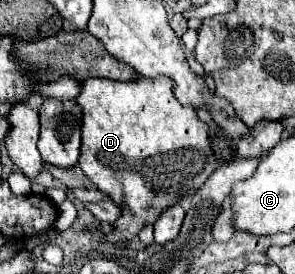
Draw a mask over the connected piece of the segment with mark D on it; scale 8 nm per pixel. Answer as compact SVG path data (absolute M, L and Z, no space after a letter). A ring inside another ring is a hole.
M86 78L82 84L80 84L80 94L76 96L76 104L82 106L82 146L80 146L80 162L78 166L82 168L82 172L106 194L110 194L110 198L114 198L114 202L124 210L122 212L122 218L118 218L112 226L116 228L114 234L108 234L108 240L110 242L116 242L118 246L128 246L130 240L134 236L138 236L138 232L142 230L144 224L152 224L156 222L156 218L160 216L160 212L164 212L168 206L172 206L178 198L186 196L190 190L194 188L200 188L206 178L214 172L216 168L216 158L212 154L212 148L210 148L210 140L208 140L208 126L202 124L196 116L196 110L190 108L190 106L182 106L174 94L172 94L172 84L170 80L146 80L146 78L140 78L138 82L116 82L116 80L108 80L108 78ZM106 164L126 164L124 168L112 168L112 166L106 166Z

